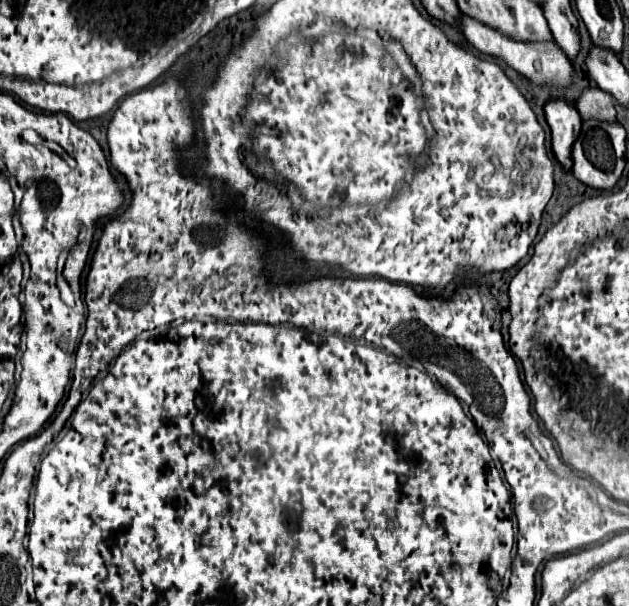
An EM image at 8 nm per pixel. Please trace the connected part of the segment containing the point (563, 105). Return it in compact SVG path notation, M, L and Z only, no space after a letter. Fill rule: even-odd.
M551 99L543 109L553 135L553 153L565 169L571 169L571 145L579 135L581 117L575 105L565 99Z

